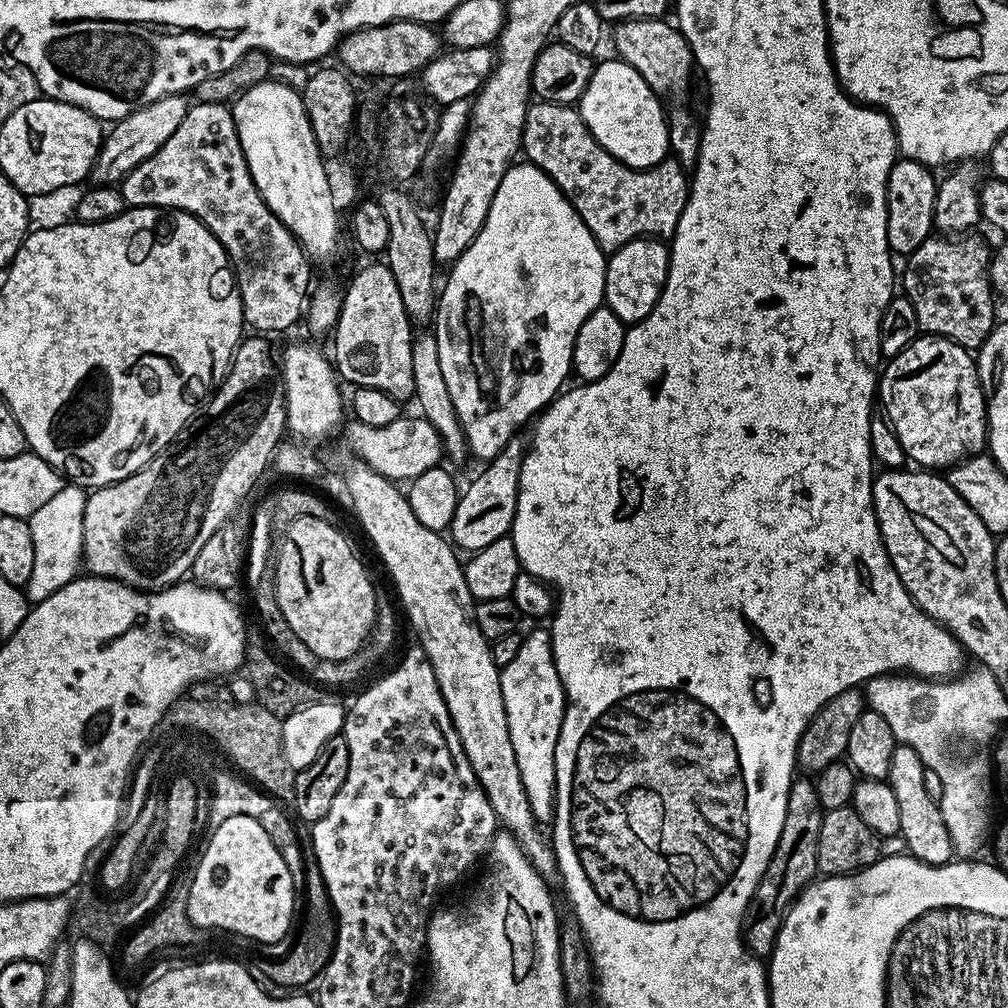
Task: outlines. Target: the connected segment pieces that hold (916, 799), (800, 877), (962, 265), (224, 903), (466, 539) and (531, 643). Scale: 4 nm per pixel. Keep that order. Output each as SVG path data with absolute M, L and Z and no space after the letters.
M897 744L894 754L890 754L890 770L886 783L894 790L894 799L898 801L899 839L904 840L908 847L905 848L907 855L924 864L953 863L950 830L946 830L946 822L938 801L930 798L930 793L926 790L926 769L922 758L914 750L910 750L910 746Z
M793 779L786 802L786 822L782 822L778 846L766 866L766 874L762 874L758 882L755 897L748 903L744 912L744 944L757 958L771 956L778 938L778 930L782 926L784 915L788 913L788 908L796 901L796 897L817 879L818 830L822 830L824 813L825 809L820 806L815 783L811 779Z
M940 238L933 246L914 249L907 257L908 273L904 288L908 301L918 314L918 322L925 333L945 336L966 349L978 350L992 333L992 282L988 278L990 248L980 240L968 238Z
M226 817L217 828L211 829L212 837L196 864L192 885L188 888L186 911L197 929L217 928L220 932L233 932L260 944L276 944L287 934L292 924L292 911L296 908L298 886L290 878L290 870L286 870L282 854L278 854L274 842L270 842L268 828L260 824L263 823L254 817Z
M520 434L512 436L507 446L481 467L484 469L473 478L472 485L465 492L463 489L459 493L450 529L451 543L457 549L465 548L465 553L471 554L511 533L520 493L520 471L526 451L526 440L522 437Z
M544 626L533 628L536 629L524 636L516 657L500 669L500 685L510 726L510 742L514 742L514 758L518 758L518 774L522 774L522 786L526 786L530 810L537 824L548 826L556 814L554 754L564 721L566 697L564 684L558 678L549 629Z

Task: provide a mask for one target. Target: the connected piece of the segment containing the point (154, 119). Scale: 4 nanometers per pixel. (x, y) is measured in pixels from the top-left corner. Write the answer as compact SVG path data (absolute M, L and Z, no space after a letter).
M183 95L164 96L161 100L155 100L137 112L132 112L126 118L115 121L111 125L112 133L103 137L100 153L96 155L96 162L92 165L91 179L96 182L120 182L125 176L130 175L135 168L146 158L150 158L164 145L178 130L178 126L184 120L190 107L189 101Z

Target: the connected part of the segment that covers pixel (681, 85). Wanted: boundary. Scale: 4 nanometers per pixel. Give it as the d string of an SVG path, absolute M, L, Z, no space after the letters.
M667 19L659 20L622 20L611 29L610 40L616 43L615 55L626 61L646 81L652 91L661 98L676 96L688 88L688 79L694 72L694 57L688 39L679 27L667 24Z

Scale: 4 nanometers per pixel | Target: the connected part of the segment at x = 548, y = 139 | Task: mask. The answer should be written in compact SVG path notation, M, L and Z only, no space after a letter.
M536 102L525 114L522 139L523 155L537 164L564 192L584 225L592 231L596 243L611 254L626 242L641 238L671 238L676 234L678 218L688 201L689 177L674 158L665 158L655 168L627 168L592 137L575 107L551 102Z

